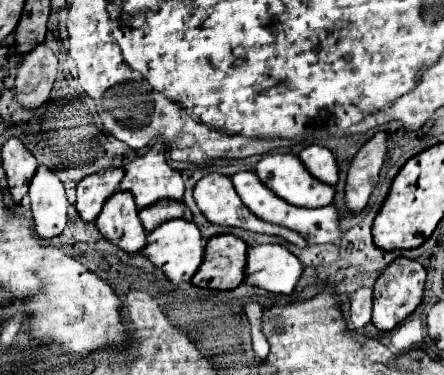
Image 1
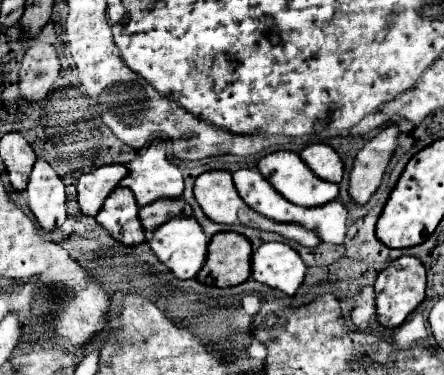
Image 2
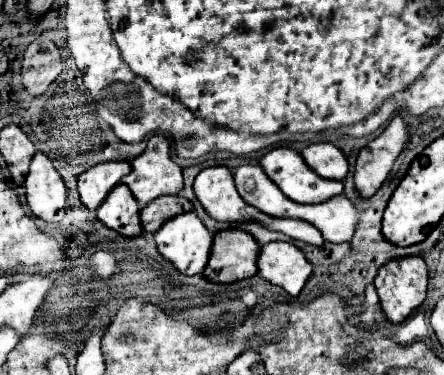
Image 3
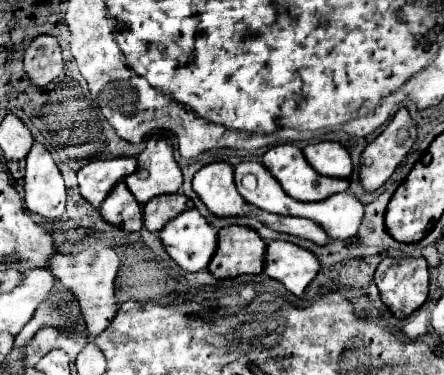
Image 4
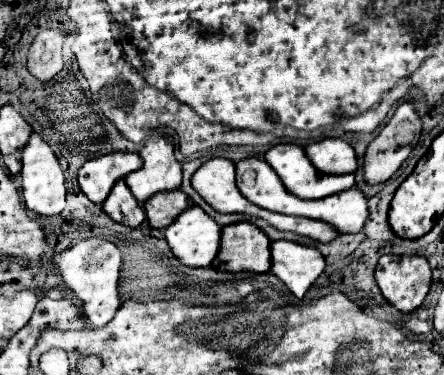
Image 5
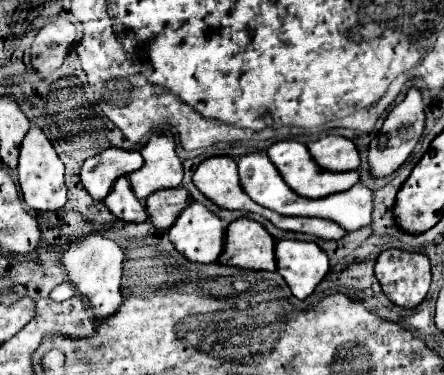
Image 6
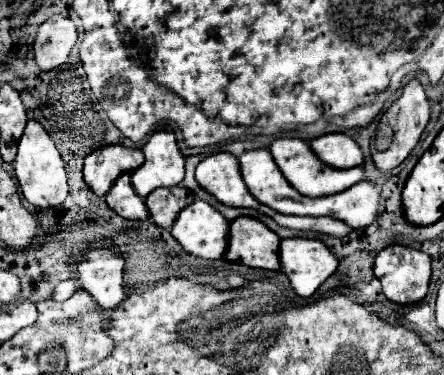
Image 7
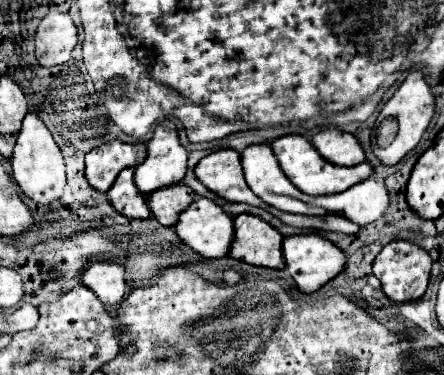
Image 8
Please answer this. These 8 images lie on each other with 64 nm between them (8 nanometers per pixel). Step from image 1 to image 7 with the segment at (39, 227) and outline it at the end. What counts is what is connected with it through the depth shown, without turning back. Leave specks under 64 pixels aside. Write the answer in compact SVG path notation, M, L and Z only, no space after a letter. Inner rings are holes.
M28 120L22 138L18 140L18 154L14 160L14 172L20 184L20 190L24 198L34 204L36 208L48 208L48 206L58 206L64 202L68 194L68 184L66 184L66 172L64 172L64 160L52 142L50 134L42 128L40 122Z

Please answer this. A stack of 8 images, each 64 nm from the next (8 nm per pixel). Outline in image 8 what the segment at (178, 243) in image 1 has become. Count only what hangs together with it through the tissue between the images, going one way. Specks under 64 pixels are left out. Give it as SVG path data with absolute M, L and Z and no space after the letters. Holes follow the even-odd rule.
M200 196L180 214L174 230L182 242L204 258L222 258L230 252L234 240L234 216Z

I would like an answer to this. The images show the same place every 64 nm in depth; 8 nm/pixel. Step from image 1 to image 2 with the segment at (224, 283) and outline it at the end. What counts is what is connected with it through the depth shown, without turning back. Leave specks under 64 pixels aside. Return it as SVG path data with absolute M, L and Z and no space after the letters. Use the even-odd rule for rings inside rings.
M218 232L212 236L204 268L198 280L208 286L236 286L252 274L252 244L238 232Z

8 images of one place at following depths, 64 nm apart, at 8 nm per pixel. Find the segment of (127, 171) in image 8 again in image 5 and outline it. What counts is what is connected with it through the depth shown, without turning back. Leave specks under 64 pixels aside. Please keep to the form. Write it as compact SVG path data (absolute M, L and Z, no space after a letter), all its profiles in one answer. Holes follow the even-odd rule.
M118 180L114 184L114 188L112 188L110 196L104 200L102 208L112 220L116 220L116 222L120 222L124 226L130 226L130 228L140 226L144 222L144 218L146 218L144 208L132 196L132 192L130 192L130 188L126 186L124 180Z

